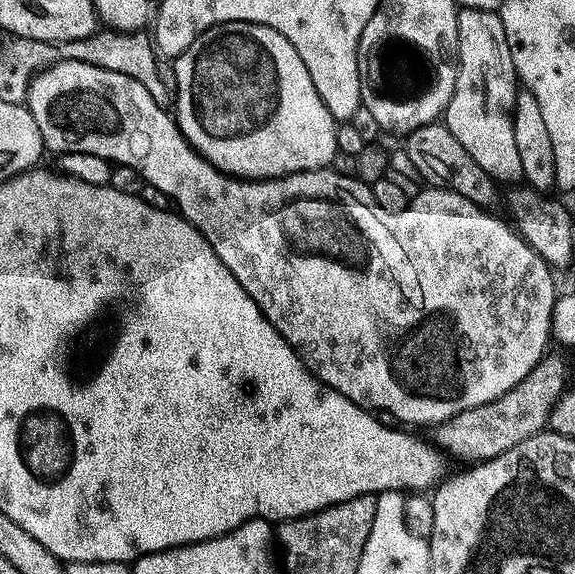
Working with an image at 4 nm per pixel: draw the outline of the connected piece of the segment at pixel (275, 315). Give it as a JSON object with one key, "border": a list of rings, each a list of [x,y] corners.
{"border":[[[64,58],[61,62],[49,66],[47,70],[35,74],[30,79],[24,104],[32,112],[32,117],[36,119],[36,124],[40,127],[43,147],[49,153],[51,150],[51,155],[57,156],[68,152],[92,152],[92,156],[100,156],[111,164],[130,165],[140,174],[144,182],[160,188],[160,192],[167,194],[176,207],[177,213],[187,218],[202,233],[204,240],[208,240],[208,244],[212,244],[216,256],[220,256],[220,260],[226,265],[228,272],[232,272],[232,276],[236,276],[236,280],[240,280],[244,292],[248,292],[248,296],[252,296],[252,300],[258,305],[262,315],[278,329],[280,336],[284,336],[288,345],[301,356],[302,363],[309,368],[311,374],[315,374],[320,381],[331,386],[336,392],[348,396],[348,400],[352,400],[357,406],[362,406],[371,412],[381,412],[383,415],[391,414],[392,417],[399,418],[399,420],[394,419],[399,423],[411,422],[414,426],[430,428],[468,408],[476,408],[480,404],[488,404],[492,400],[504,396],[504,392],[508,392],[513,386],[520,384],[520,380],[524,380],[524,376],[528,376],[528,372],[532,372],[534,365],[541,362],[547,353],[546,341],[549,343],[552,338],[550,321],[556,297],[556,289],[554,290],[555,271],[550,263],[542,259],[527,242],[523,246],[518,244],[518,250],[514,252],[514,274],[512,274],[512,282],[508,282],[508,294],[500,302],[502,304],[500,312],[496,312],[494,316],[490,314],[490,318],[496,320],[494,324],[490,320],[488,326],[476,326],[476,324],[472,324],[472,320],[478,320],[478,318],[470,318],[466,314],[464,316],[460,314],[460,318],[458,318],[458,314],[450,308],[444,308],[436,314],[428,314],[428,318],[426,316],[418,318],[418,314],[414,310],[400,310],[400,314],[398,314],[400,322],[396,322],[396,360],[394,360],[394,326],[390,328],[390,320],[386,320],[384,312],[382,314],[366,314],[358,306],[358,302],[360,302],[358,294],[354,294],[348,288],[348,280],[356,272],[368,272],[368,268],[372,264],[372,296],[374,296],[374,300],[376,300],[376,296],[382,296],[384,300],[378,298],[378,304],[382,304],[382,306],[388,304],[388,264],[386,264],[384,256],[380,254],[378,246],[372,242],[372,238],[364,232],[364,228],[346,210],[346,204],[342,200],[332,198],[332,196],[306,196],[310,192],[312,170],[285,174],[283,178],[259,178],[257,180],[243,180],[224,174],[217,170],[211,162],[200,157],[186,143],[186,138],[178,130],[177,121],[172,117],[171,111],[166,106],[156,104],[156,100],[152,100],[152,96],[148,96],[148,89],[144,88],[143,84],[132,80],[132,76],[124,76],[120,72],[108,72],[108,68],[96,68],[96,64],[84,64],[80,60]]]}

